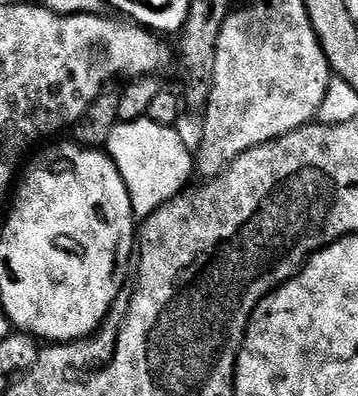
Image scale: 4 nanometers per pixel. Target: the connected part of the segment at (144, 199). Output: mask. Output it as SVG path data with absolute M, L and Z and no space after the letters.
M150 119L117 124L109 136L107 152L127 183L133 216L138 219L148 219L156 209L178 197L190 184L189 176L195 170L194 154L183 143L183 139L179 139L176 128L160 125Z

